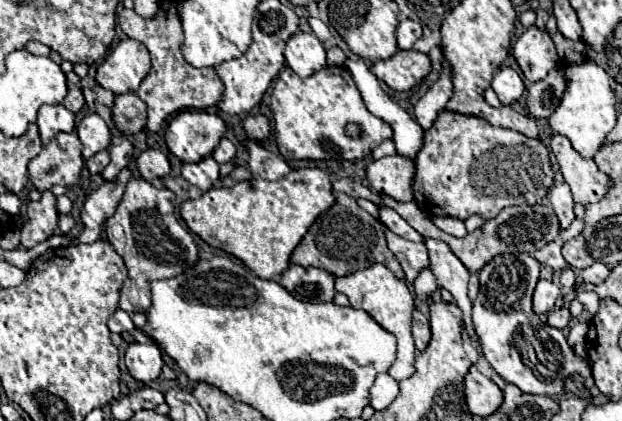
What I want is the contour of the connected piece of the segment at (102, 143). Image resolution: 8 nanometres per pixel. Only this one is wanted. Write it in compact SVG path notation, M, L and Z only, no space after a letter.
M96 113L92 115L86 115L80 125L78 125L78 137L80 137L80 143L82 143L82 157L84 159L90 159L92 155L108 149L110 145L110 129L108 125L104 123L104 119Z

